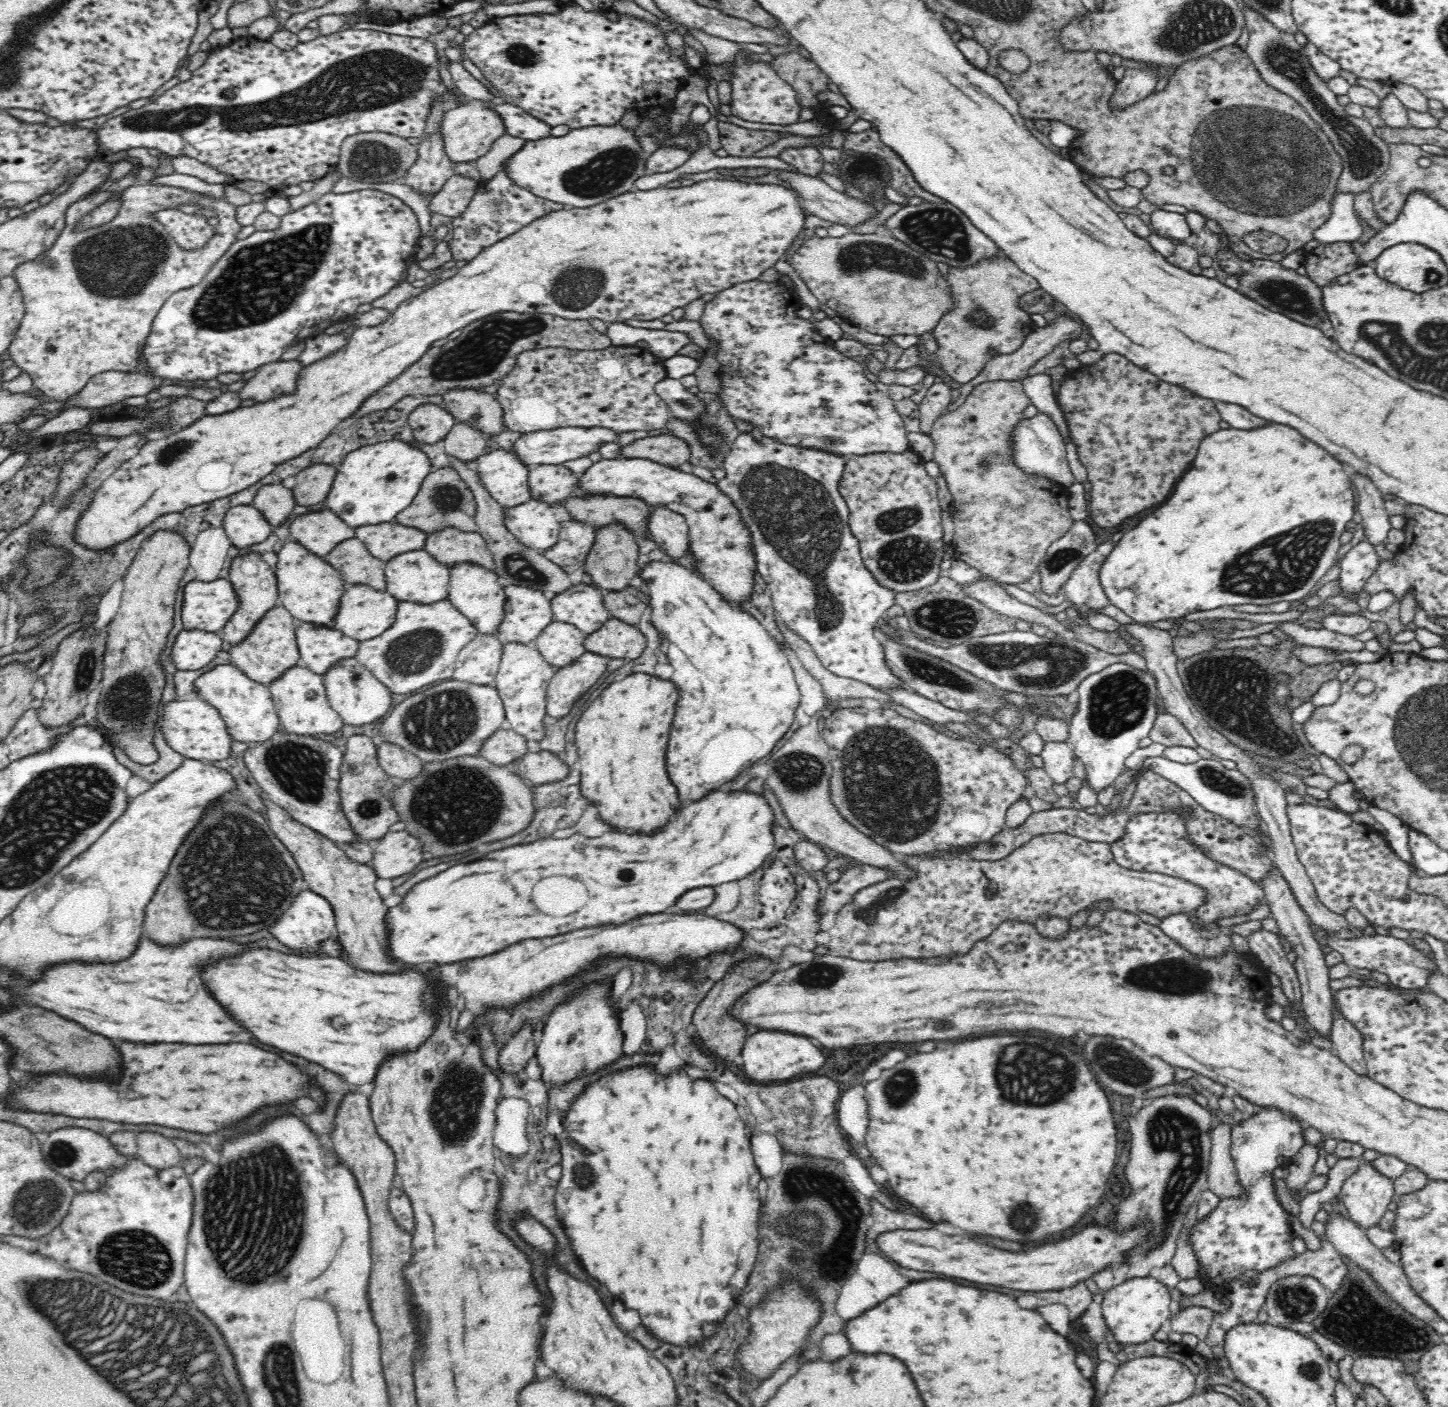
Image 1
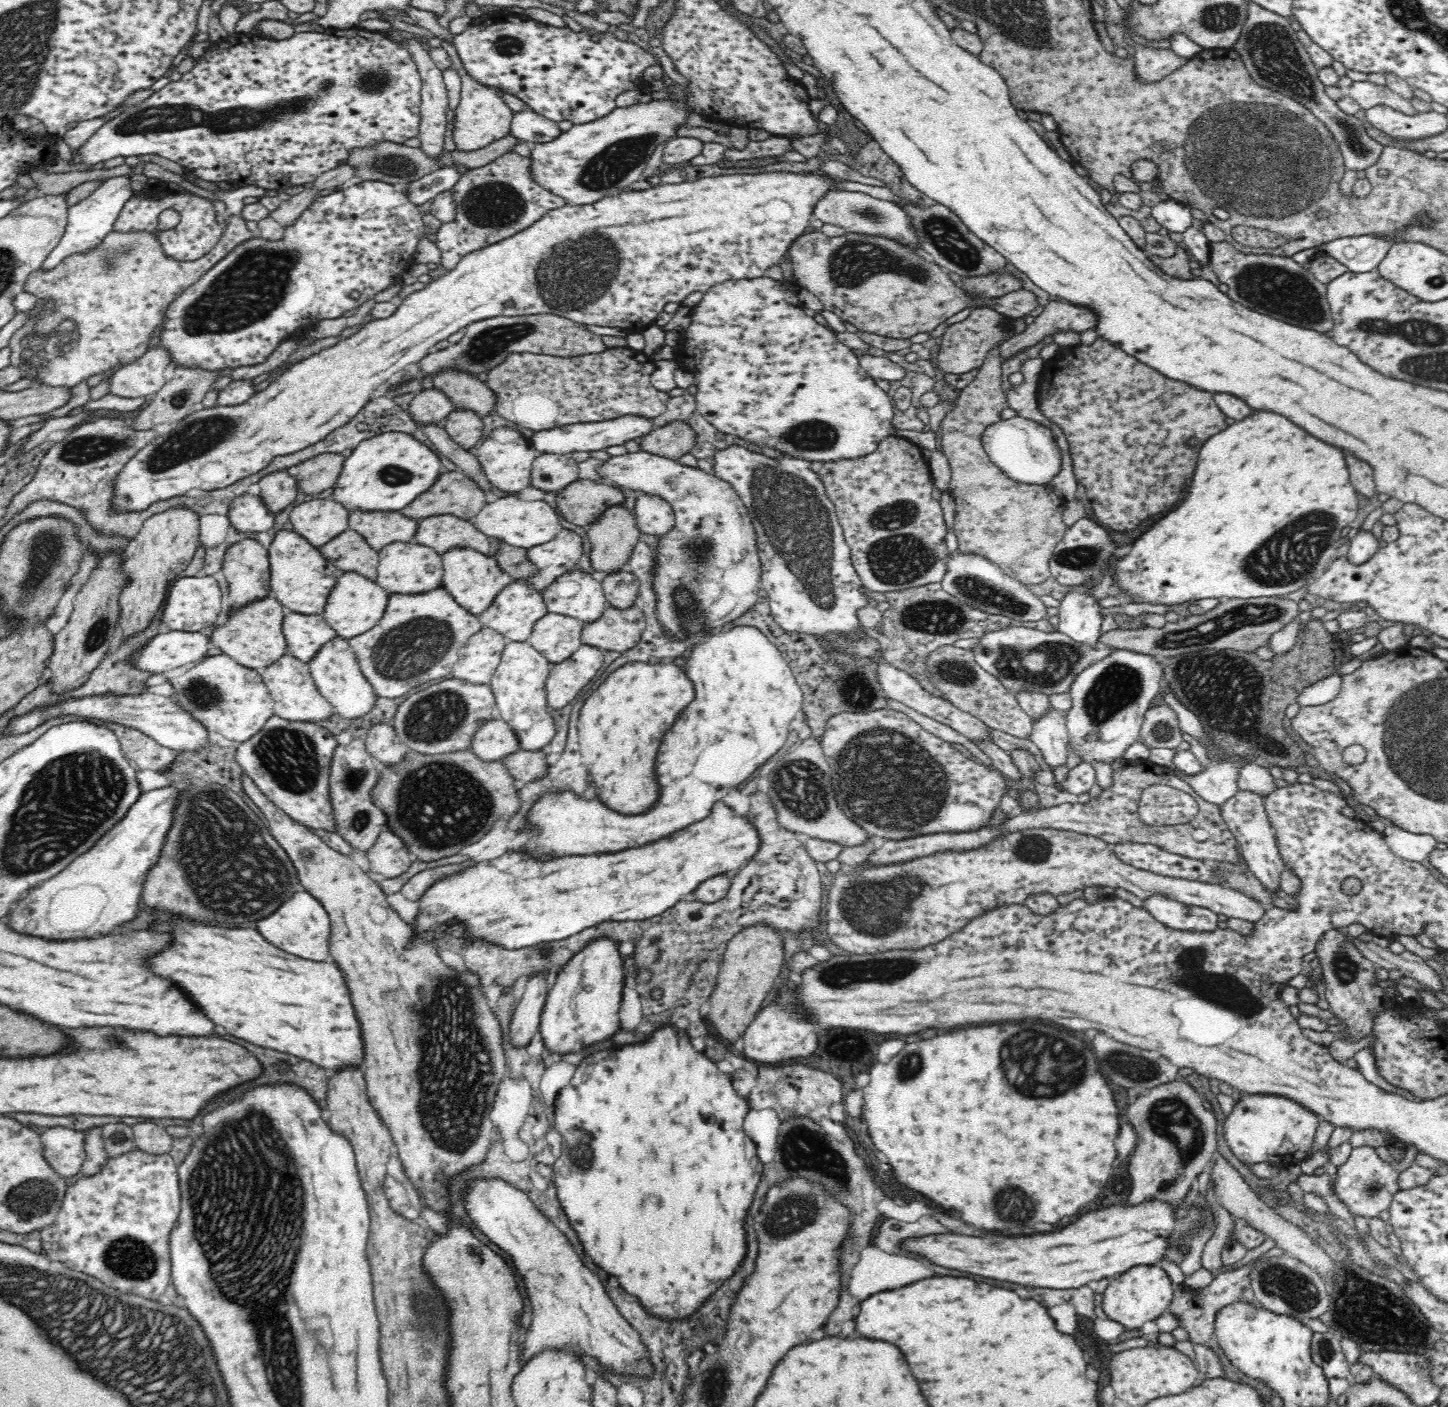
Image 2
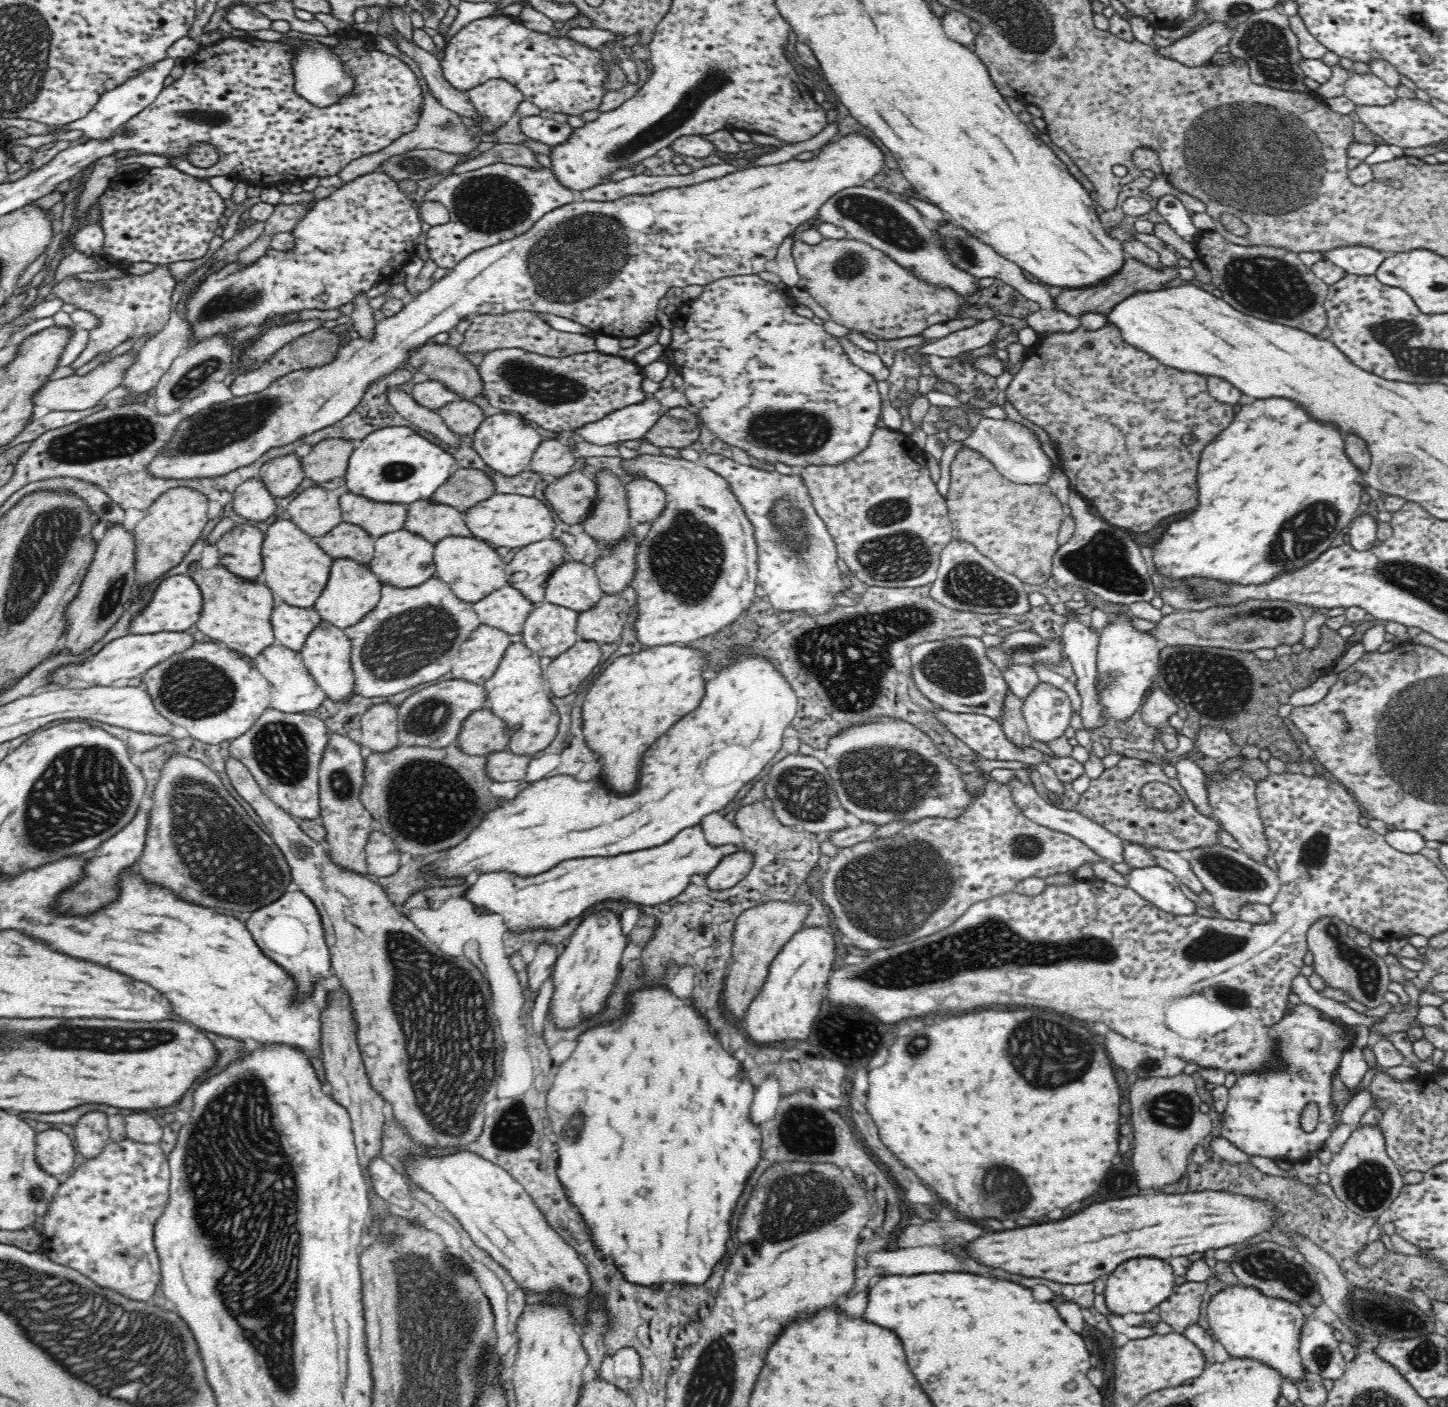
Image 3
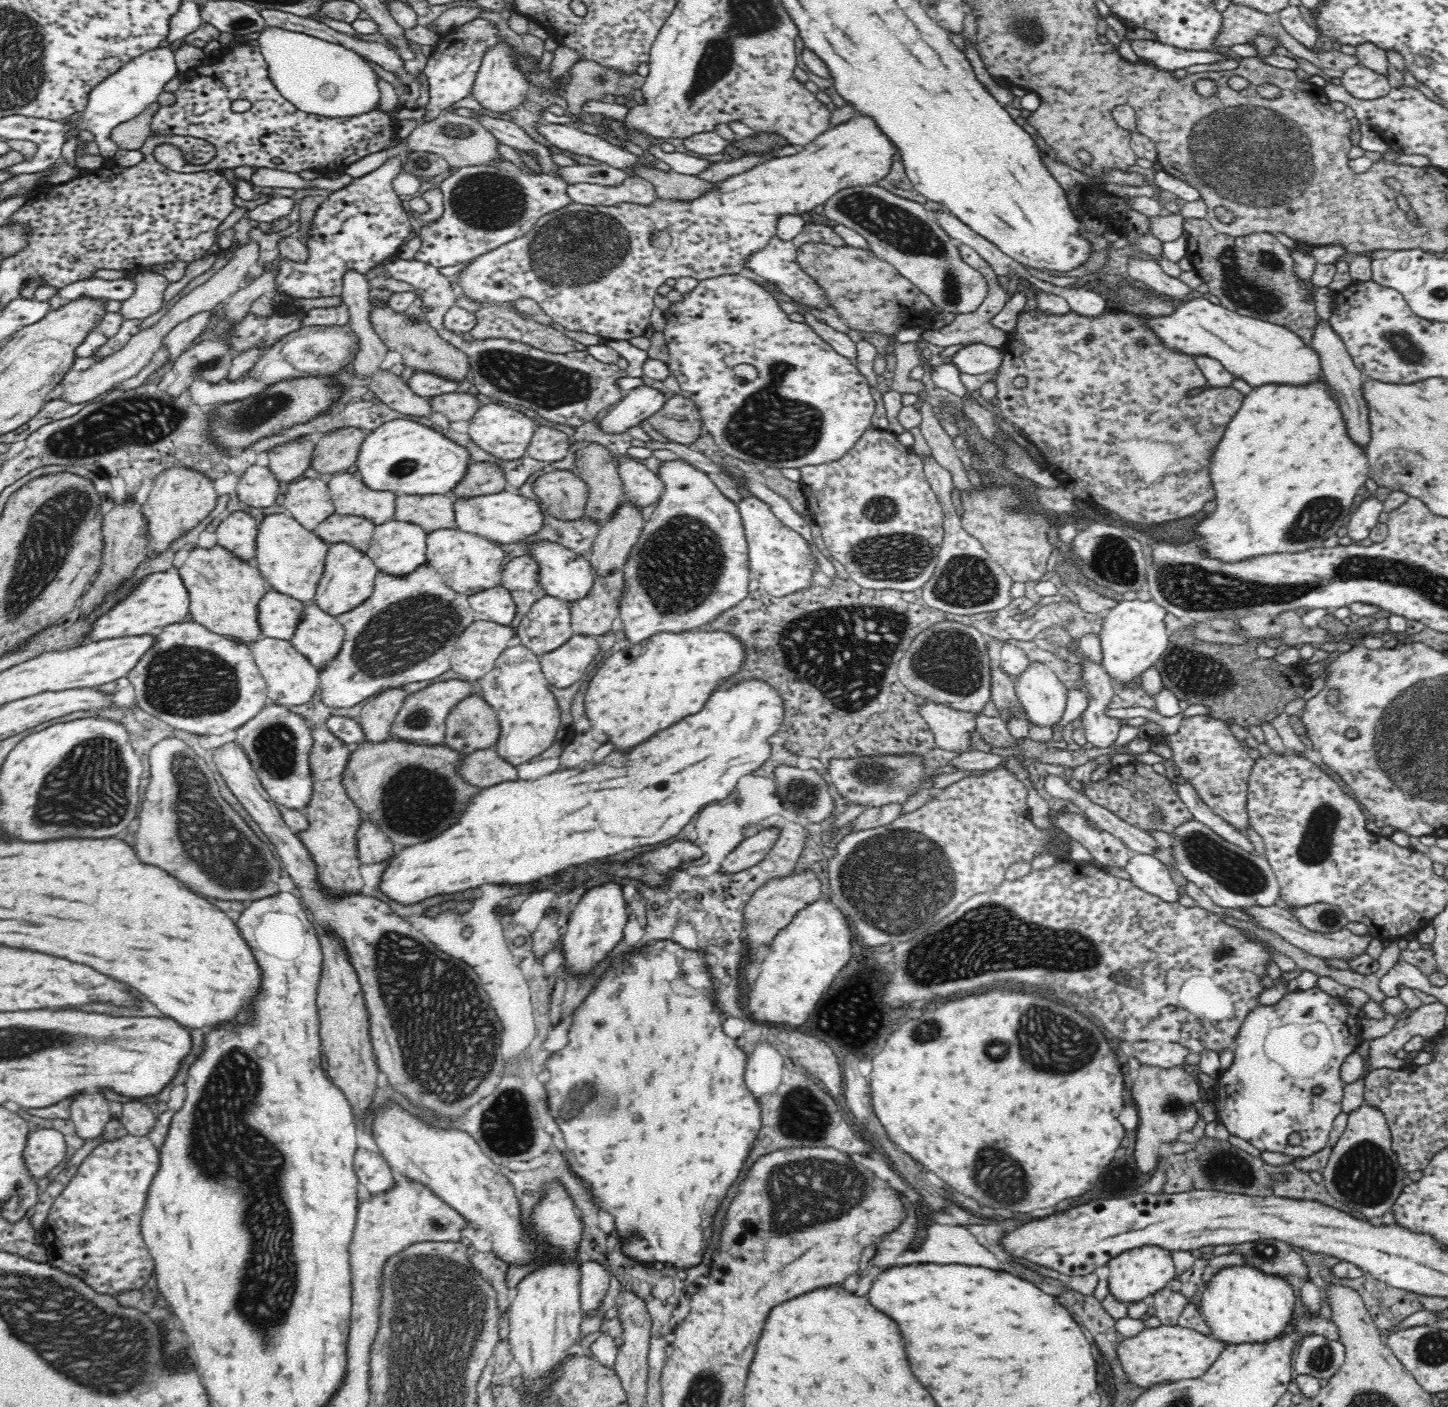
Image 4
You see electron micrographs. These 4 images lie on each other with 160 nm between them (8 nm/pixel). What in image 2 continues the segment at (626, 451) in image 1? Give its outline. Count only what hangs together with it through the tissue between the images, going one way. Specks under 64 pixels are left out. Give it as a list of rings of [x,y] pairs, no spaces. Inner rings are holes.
[[[672,420],[664,426],[655,427],[643,436],[639,448],[676,461],[682,454],[691,452],[696,437],[696,432],[685,420]]]

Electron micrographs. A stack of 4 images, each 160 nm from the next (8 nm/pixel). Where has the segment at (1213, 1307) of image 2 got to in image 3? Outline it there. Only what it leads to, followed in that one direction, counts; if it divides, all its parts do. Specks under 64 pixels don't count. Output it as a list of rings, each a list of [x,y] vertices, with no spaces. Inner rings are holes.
[[[1188,1280],[1182,1285],[1175,1285],[1170,1296],[1156,1307],[1160,1320],[1169,1324],[1174,1332],[1183,1334],[1188,1324],[1198,1322],[1204,1292],[1206,1292],[1206,1281]]]

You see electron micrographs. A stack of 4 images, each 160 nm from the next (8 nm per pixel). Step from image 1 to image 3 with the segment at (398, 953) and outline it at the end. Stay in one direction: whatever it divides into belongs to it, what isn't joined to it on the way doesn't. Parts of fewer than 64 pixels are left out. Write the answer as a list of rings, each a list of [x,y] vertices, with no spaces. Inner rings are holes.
[[[692,826],[652,850],[636,850],[632,854],[618,854],[610,858],[572,858],[534,878],[520,878],[508,872],[482,874],[474,888],[466,892],[466,898],[476,906],[484,906],[494,914],[500,914],[512,932],[534,930],[540,926],[556,928],[566,924],[570,918],[582,916],[586,910],[604,900],[636,902],[646,906],[668,902],[690,884],[692,874],[709,874],[722,858],[737,850],[740,848],[732,843],[713,848],[706,842],[702,828]]]

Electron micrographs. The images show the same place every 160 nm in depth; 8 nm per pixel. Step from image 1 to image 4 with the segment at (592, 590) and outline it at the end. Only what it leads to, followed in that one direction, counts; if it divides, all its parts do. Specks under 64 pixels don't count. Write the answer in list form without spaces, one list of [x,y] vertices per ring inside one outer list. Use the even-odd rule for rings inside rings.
[[[536,540],[528,544],[527,554],[536,561],[538,565],[538,582],[546,591],[546,594],[567,600],[569,603],[584,598],[588,590],[594,584],[594,570],[591,563],[586,561],[582,555],[574,552],[572,549],[562,546],[558,542],[549,540]]]

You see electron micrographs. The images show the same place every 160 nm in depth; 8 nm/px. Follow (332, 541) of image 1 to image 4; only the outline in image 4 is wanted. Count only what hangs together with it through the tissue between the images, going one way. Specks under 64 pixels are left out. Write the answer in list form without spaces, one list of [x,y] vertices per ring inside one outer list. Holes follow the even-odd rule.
[[[312,477],[287,484],[283,507],[286,514],[312,531],[336,510],[326,486],[326,478]]]

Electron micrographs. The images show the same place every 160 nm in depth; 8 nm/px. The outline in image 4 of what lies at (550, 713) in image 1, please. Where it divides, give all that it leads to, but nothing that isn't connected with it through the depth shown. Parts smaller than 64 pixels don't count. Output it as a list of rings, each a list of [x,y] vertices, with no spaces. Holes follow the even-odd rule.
[[[572,634],[562,646],[539,656],[541,671],[549,684],[568,688],[586,674],[598,651],[592,635]]]

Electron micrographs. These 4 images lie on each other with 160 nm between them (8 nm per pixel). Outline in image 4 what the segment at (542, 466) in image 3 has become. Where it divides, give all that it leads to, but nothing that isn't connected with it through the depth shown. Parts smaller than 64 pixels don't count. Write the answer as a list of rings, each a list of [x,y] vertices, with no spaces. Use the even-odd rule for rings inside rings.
[[[540,425],[534,430],[526,454],[530,458],[544,460],[548,464],[556,462],[566,456],[568,446],[570,446],[569,441],[570,439],[564,431]]]

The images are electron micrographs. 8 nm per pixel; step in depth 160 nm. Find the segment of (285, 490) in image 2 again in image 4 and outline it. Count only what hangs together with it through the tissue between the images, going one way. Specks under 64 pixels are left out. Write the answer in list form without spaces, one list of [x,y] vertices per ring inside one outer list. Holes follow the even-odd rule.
[[[296,436],[286,444],[278,444],[268,450],[272,474],[282,482],[296,481],[311,466],[315,444],[304,436]]]

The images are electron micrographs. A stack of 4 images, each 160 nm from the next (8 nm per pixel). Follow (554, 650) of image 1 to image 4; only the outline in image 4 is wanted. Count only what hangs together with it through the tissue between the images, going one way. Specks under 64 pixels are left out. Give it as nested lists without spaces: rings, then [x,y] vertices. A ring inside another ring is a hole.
[[[549,594],[540,596],[525,618],[520,619],[515,632],[521,638],[521,644],[537,656],[562,646],[573,634],[569,602]]]

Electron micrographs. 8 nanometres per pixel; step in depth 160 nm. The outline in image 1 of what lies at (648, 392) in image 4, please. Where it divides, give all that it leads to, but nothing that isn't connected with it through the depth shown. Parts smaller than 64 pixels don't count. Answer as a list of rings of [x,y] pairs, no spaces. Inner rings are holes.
[[[566,426],[554,430],[538,430],[536,432],[523,433],[514,442],[512,451],[528,466],[560,464],[567,460],[580,458],[580,456],[588,456],[592,452],[598,451],[602,444],[618,443],[618,436],[619,434],[616,434],[616,431],[611,428]]]

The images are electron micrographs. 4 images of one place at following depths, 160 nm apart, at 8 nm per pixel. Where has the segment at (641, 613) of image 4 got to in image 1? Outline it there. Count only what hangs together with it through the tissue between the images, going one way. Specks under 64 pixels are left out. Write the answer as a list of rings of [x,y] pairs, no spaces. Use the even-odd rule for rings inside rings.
[[[618,457],[616,459],[602,459],[593,463],[585,473],[580,475],[577,494],[614,494],[615,496],[638,497],[651,506],[662,506],[680,514],[688,525],[688,553],[692,555],[695,570],[700,577],[706,579],[714,590],[722,595],[724,601],[738,605],[752,598],[753,586],[759,582],[755,578],[757,562],[753,553],[751,533],[742,521],[738,508],[724,494],[717,483],[706,481],[684,467],[672,466],[654,462],[648,458]]]

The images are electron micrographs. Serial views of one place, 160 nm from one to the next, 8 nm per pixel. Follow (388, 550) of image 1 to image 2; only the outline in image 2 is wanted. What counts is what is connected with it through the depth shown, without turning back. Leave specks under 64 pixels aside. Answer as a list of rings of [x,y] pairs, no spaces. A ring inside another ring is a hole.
[[[350,510],[348,526],[378,551],[390,542],[413,541],[418,521],[394,510]]]

